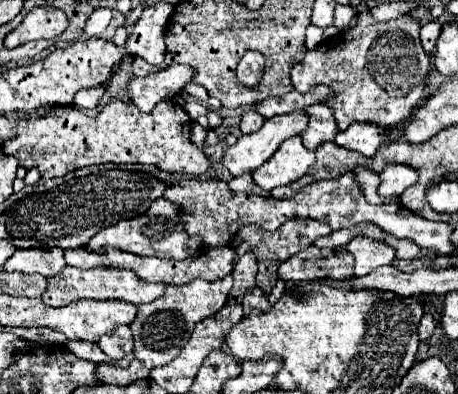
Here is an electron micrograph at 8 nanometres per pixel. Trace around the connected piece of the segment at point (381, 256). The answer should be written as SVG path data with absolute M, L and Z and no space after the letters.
M353 238L345 246L355 256L355 276L367 276L379 266L387 266L395 258L395 250L373 238Z

